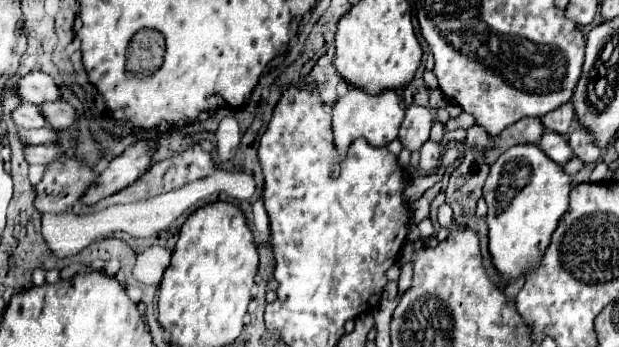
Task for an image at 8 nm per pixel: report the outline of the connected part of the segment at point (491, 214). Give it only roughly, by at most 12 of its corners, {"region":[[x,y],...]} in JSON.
{"region":[[538,145],[484,183],[488,249],[510,283],[540,265],[570,177]]}

